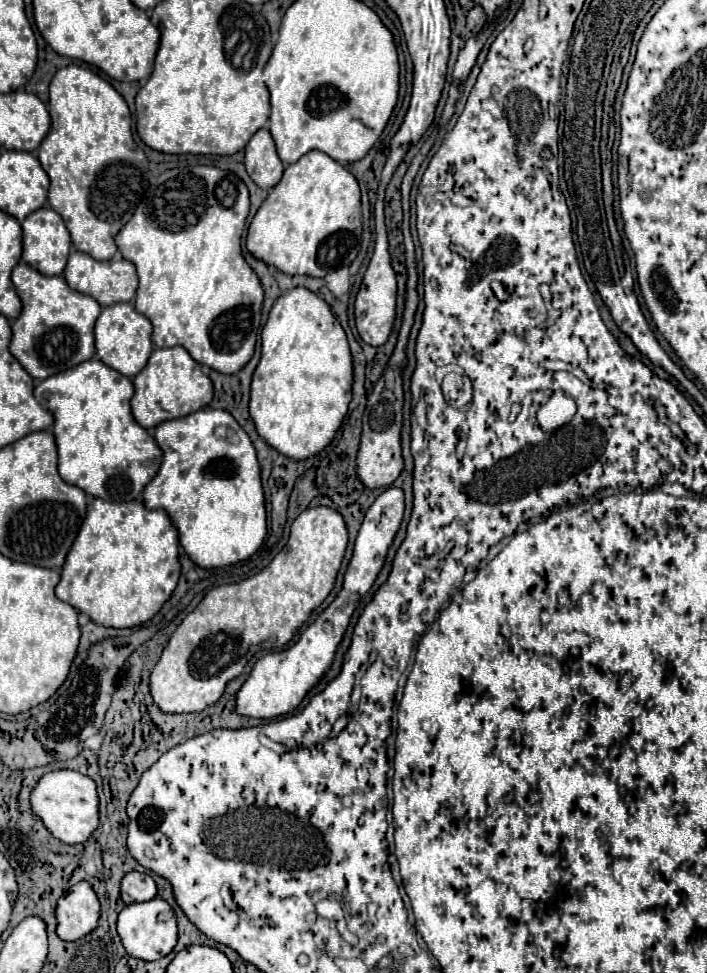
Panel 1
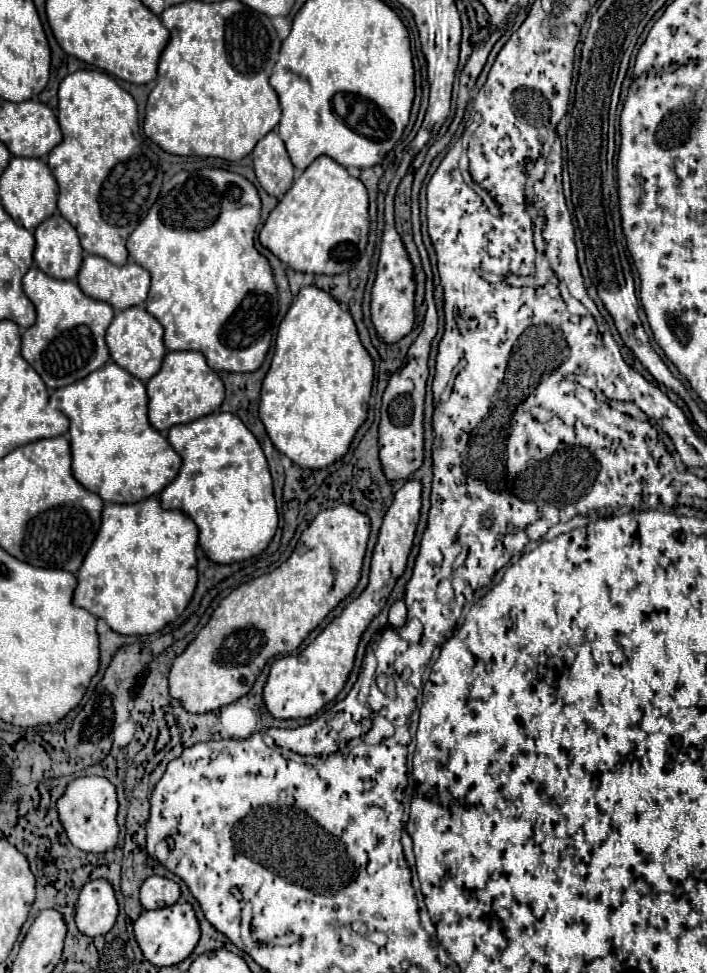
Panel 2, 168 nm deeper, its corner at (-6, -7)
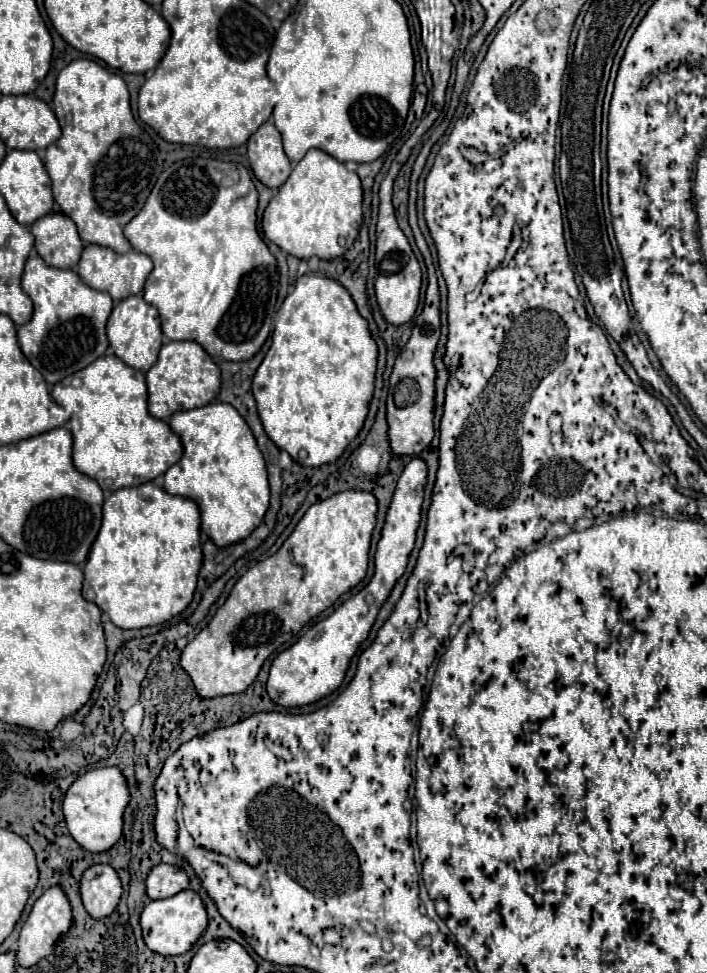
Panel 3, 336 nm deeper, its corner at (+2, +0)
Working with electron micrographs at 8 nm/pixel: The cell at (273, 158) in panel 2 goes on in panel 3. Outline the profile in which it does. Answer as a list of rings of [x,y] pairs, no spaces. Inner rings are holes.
[[[267,120],[247,142],[247,156],[253,174],[269,188],[279,188],[291,174],[289,158],[283,152],[281,134],[273,120]]]

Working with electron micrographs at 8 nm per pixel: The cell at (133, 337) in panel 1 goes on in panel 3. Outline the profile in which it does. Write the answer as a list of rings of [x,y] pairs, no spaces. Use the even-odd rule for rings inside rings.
[[[129,296],[125,300],[119,300],[107,322],[107,336],[113,352],[121,360],[125,360],[125,364],[147,372],[157,362],[157,354],[163,344],[163,332],[161,332],[161,320],[157,308],[147,304],[143,296]]]

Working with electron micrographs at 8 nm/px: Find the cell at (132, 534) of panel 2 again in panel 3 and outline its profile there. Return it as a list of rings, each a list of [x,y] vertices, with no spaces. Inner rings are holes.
[[[147,482],[141,486],[121,488],[103,504],[103,524],[83,566],[85,586],[93,590],[93,602],[109,614],[119,628],[157,626],[181,614],[193,600],[197,578],[203,562],[201,550],[201,516],[191,498],[171,496],[161,486]]]

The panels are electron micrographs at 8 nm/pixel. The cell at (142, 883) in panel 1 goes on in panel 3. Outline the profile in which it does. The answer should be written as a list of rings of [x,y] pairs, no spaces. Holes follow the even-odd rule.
[[[159,864],[147,876],[147,894],[153,900],[175,896],[181,890],[189,888],[189,876],[185,870],[173,864]]]

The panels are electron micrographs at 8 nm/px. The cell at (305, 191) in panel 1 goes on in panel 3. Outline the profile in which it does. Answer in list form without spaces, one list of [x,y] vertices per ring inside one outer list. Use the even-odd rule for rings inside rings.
[[[311,148],[265,208],[263,230],[271,242],[297,258],[309,260],[317,256],[321,260],[333,260],[341,256],[359,234],[363,222],[361,202],[359,176],[327,152]]]

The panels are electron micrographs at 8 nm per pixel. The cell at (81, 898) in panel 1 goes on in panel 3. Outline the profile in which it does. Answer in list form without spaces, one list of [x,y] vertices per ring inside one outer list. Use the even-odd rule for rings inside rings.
[[[93,864],[81,878],[81,898],[85,910],[93,918],[109,916],[123,894],[123,884],[117,870],[109,864]]]

